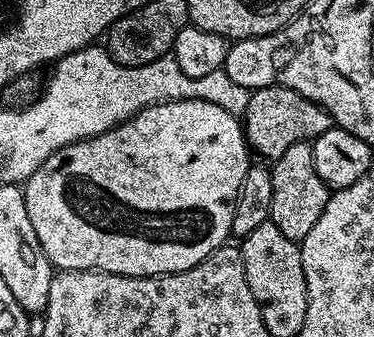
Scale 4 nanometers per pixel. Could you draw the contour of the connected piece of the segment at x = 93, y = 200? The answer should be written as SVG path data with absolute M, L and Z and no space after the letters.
M170 99L168 103L158 103L141 109L119 127L109 129L97 137L82 139L79 143L65 145L65 149L57 149L57 153L46 159L37 169L37 173L33 173L33 177L29 177L27 182L22 184L25 209L29 213L33 230L37 233L37 241L41 241L41 249L46 253L52 268L60 271L108 271L129 277L177 273L193 269L193 265L205 261L209 253L228 242L237 193L241 189L241 181L245 181L249 166L247 155L249 156L249 148L242 122L225 109L221 109L221 105L213 105L200 99Z

